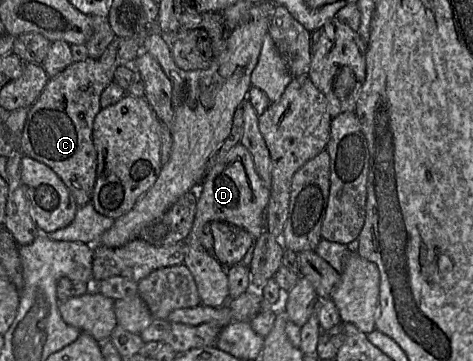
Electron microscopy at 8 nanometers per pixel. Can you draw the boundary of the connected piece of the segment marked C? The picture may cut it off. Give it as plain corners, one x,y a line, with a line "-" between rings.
146,36
115,37
99,58
87,57
85,60
73,62
49,79
40,96
28,109
21,133
20,152
50,167
64,182
78,206
86,205
91,201
96,181
97,152
92,140
92,128
95,116
101,110
100,96
103,90
114,81
114,73
119,66
134,63
142,51

